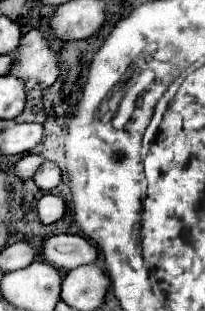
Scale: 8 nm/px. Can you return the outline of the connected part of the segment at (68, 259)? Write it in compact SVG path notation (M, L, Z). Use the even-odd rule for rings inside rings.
M59 234L45 240L43 256L49 264L57 266L59 270L73 270L77 266L95 262L99 254L97 248L85 238L73 234Z

